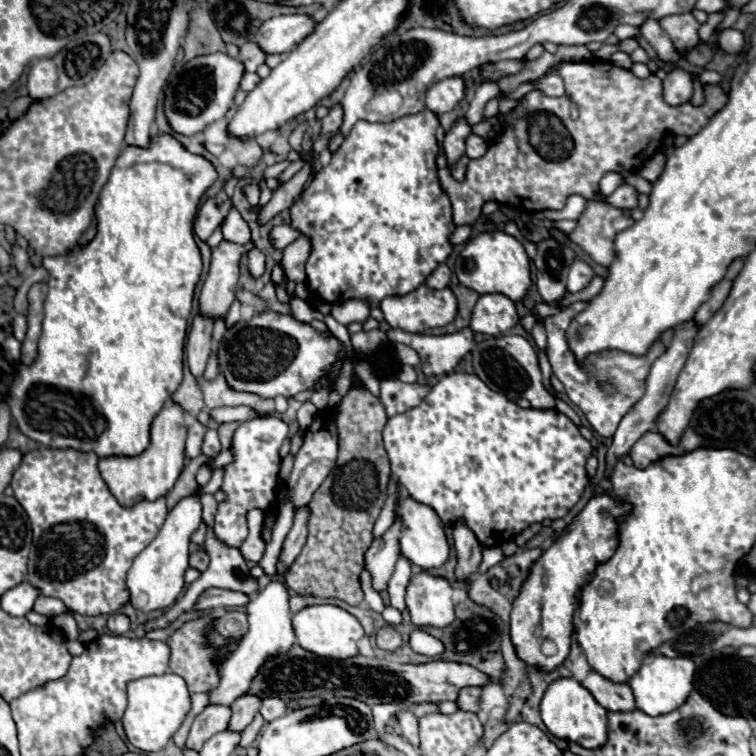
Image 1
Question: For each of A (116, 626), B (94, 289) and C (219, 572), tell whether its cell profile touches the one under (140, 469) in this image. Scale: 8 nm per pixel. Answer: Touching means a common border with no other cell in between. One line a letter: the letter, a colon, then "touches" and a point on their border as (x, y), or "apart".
A: apart
B: touches (148, 438)
C: apart

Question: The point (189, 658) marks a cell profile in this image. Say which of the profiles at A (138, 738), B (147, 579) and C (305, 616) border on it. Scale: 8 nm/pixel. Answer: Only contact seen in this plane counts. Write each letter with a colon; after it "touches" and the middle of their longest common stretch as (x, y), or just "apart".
A: touches (183, 680)
B: apart
C: apart

